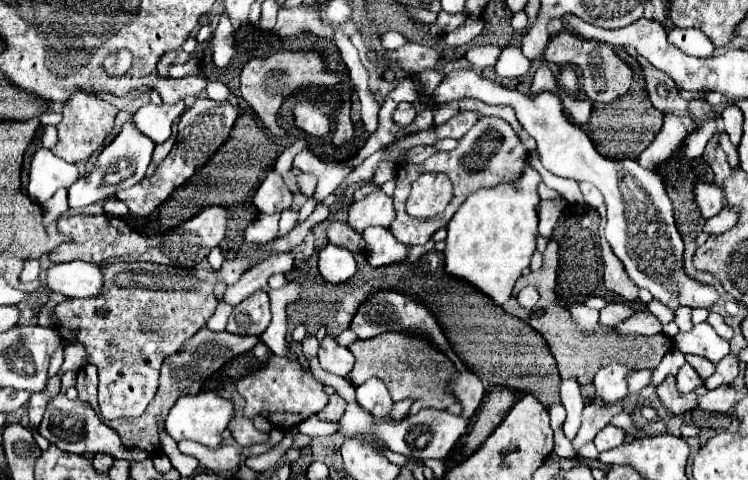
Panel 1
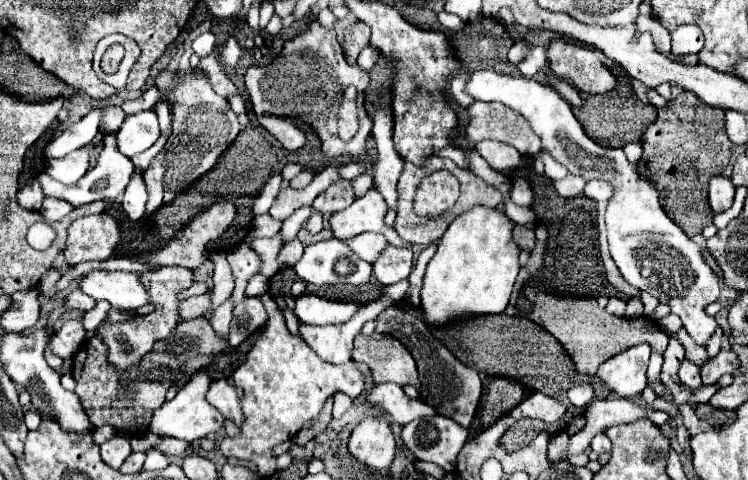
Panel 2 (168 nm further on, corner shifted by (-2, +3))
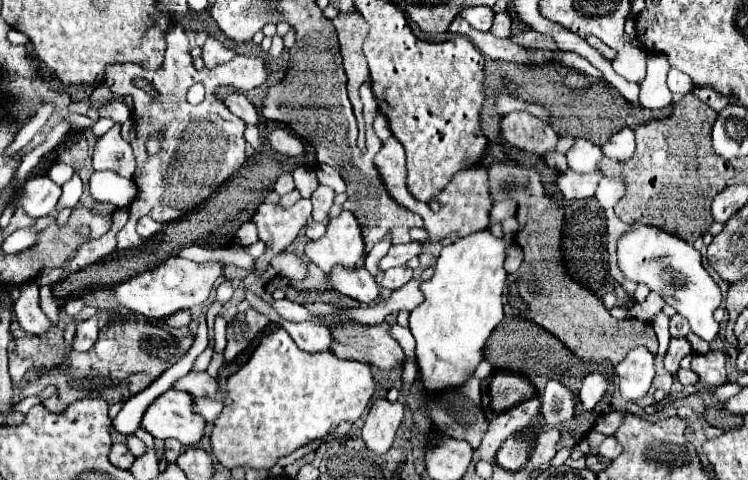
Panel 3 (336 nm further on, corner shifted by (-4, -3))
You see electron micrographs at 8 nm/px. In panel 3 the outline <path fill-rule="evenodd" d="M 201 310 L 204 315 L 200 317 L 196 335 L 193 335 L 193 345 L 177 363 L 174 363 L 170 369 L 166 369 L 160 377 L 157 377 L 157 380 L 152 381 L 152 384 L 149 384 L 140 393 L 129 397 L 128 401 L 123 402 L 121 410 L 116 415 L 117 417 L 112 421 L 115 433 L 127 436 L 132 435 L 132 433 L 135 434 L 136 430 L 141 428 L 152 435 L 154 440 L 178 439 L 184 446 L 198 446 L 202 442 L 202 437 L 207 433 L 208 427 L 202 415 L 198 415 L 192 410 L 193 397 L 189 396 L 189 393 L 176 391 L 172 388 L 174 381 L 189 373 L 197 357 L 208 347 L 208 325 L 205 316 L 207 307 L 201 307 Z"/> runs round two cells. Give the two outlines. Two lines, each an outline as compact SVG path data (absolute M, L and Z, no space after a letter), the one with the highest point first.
M201 307L201 310L204 315L200 317L201 320L196 335L193 335L193 345L177 363L174 363L170 369L166 369L160 377L157 377L157 380L152 381L152 384L149 384L140 393L129 397L128 401L123 402L121 410L116 415L117 417L112 421L115 433L124 436L135 434L141 424L141 416L145 413L145 409L148 409L151 402L155 401L161 393L165 393L165 391L172 388L176 379L180 379L180 377L189 373L197 357L208 347L208 325L205 316L207 307Z
M170 388L145 409L138 428L147 431L154 440L172 438L184 446L198 446L208 427L202 415L194 413L192 404L189 393Z

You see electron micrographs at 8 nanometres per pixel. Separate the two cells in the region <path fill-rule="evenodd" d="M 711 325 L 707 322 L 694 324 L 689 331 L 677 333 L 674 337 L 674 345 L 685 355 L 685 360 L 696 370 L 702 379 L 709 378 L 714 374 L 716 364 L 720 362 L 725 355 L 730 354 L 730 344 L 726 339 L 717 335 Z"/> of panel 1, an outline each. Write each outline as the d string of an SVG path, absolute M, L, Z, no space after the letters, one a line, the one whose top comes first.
M707 322L694 324L689 331L675 335L674 345L683 354L702 356L716 365L730 354L730 344L713 329Z
M684 354L685 360L696 370L697 374L701 376L702 379L709 378L709 376L714 374L716 365L713 362L703 358L702 356L696 356L696 354Z

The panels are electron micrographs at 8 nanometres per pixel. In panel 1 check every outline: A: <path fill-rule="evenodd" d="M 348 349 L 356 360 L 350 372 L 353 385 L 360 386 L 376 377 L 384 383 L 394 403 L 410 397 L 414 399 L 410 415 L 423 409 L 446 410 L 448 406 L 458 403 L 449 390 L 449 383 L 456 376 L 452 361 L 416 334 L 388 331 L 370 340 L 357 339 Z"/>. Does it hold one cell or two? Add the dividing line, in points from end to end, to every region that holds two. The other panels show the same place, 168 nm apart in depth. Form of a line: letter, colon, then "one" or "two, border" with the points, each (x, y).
A: one

